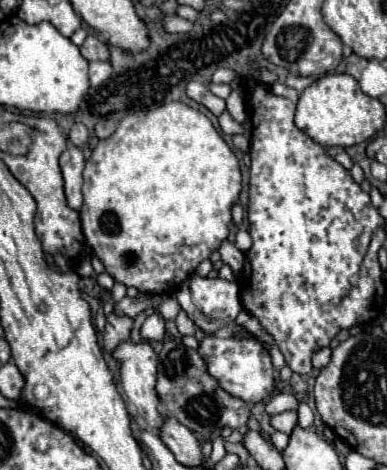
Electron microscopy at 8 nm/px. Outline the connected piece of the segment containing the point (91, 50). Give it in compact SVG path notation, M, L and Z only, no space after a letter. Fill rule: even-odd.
M87 36L81 44L81 54L87 60L109 60L109 48L107 44L97 36Z

